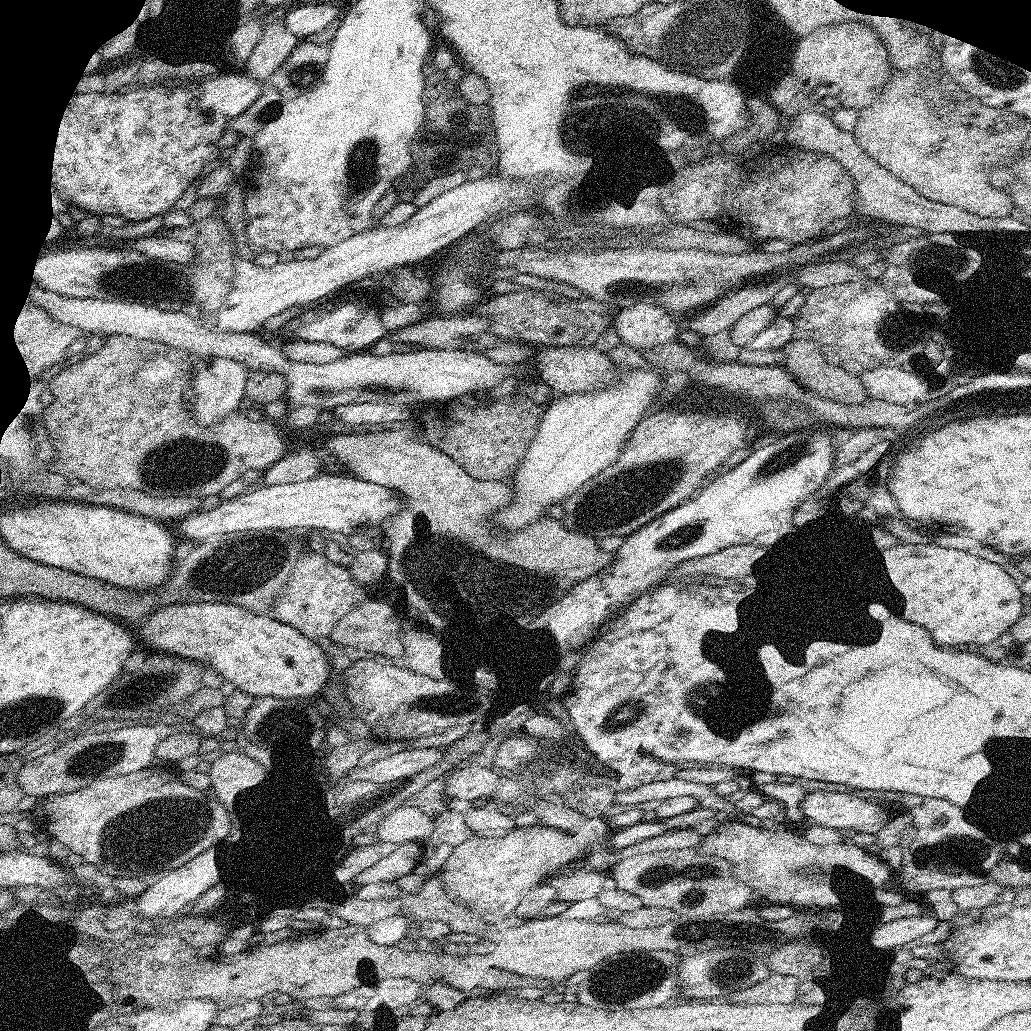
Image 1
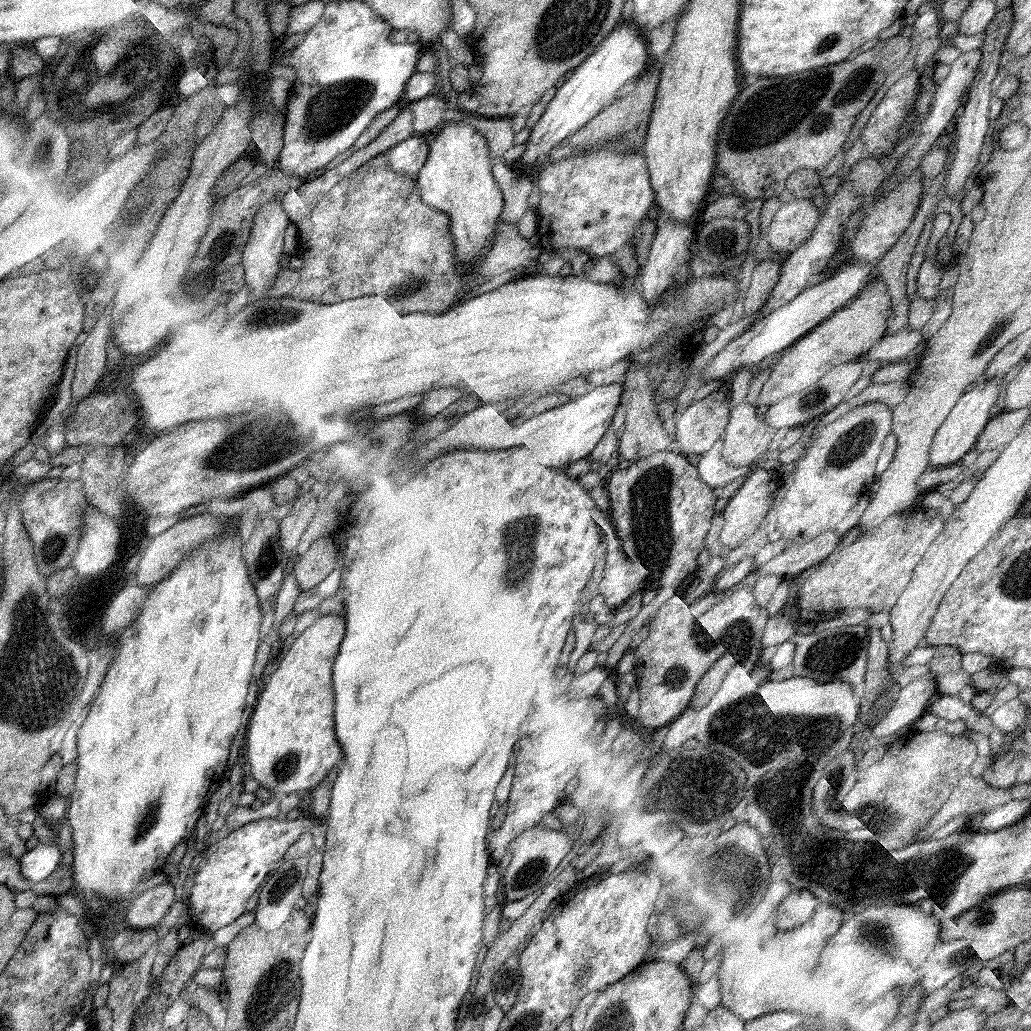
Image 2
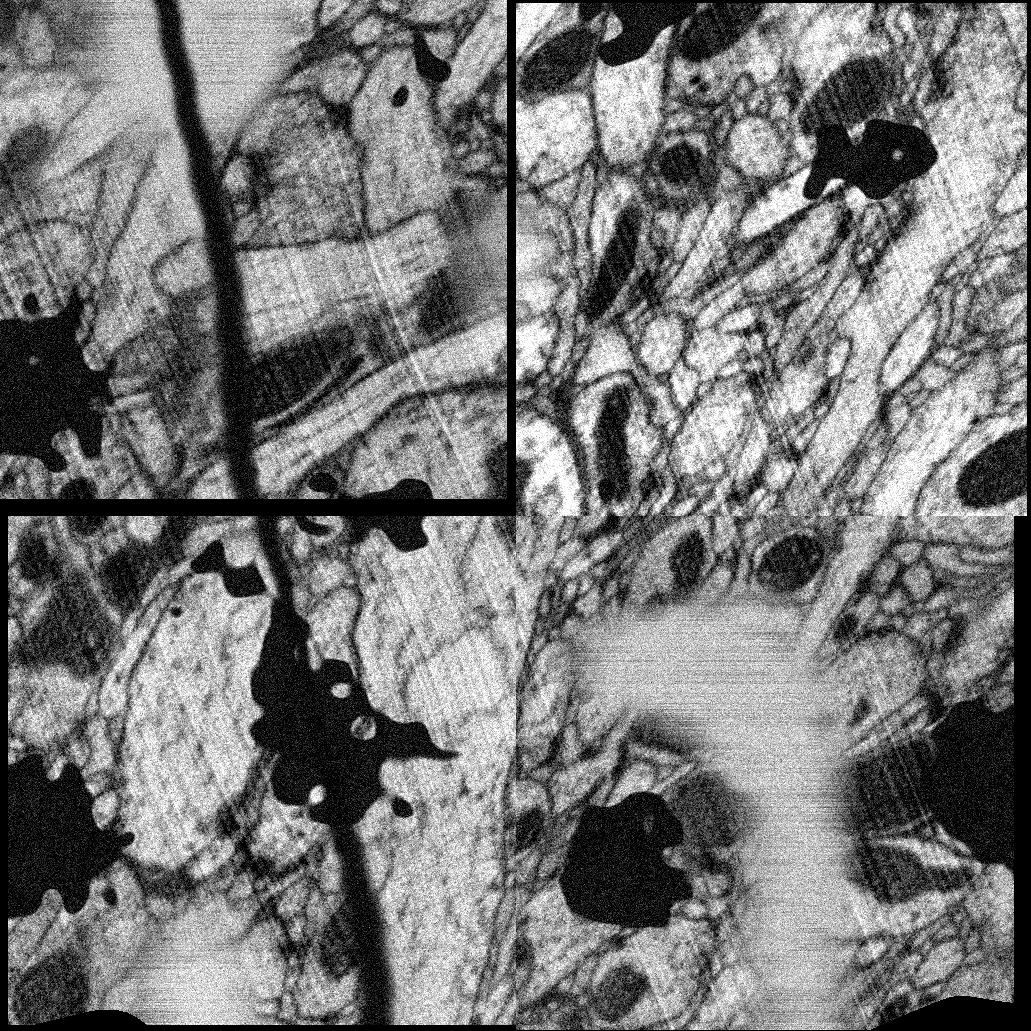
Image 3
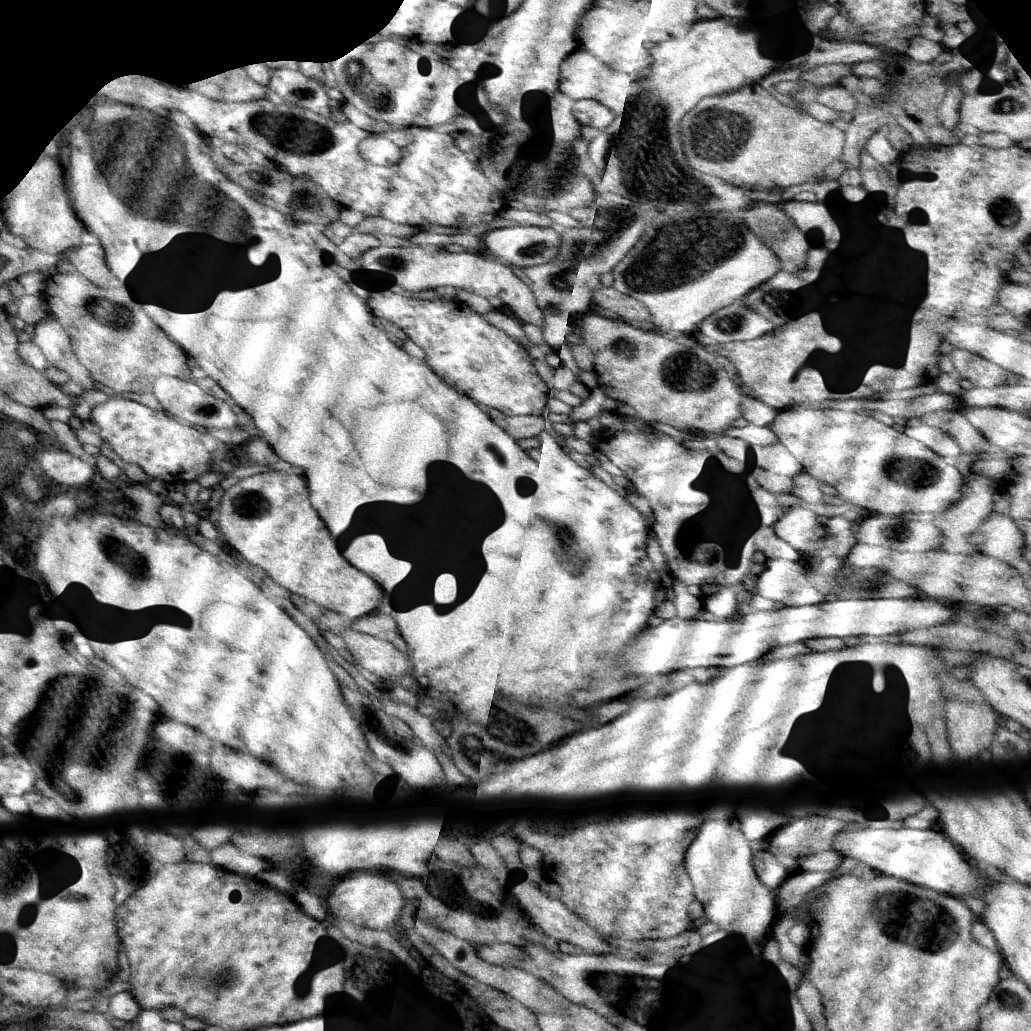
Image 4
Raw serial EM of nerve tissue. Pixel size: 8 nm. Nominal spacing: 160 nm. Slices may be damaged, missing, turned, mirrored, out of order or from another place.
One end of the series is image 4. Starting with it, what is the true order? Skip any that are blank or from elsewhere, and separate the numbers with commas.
4, 2, 3, 1

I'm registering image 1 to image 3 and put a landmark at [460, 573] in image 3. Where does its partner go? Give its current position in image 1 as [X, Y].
[777, 666]

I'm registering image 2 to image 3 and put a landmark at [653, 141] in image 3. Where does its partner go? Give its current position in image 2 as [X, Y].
[704, 225]

